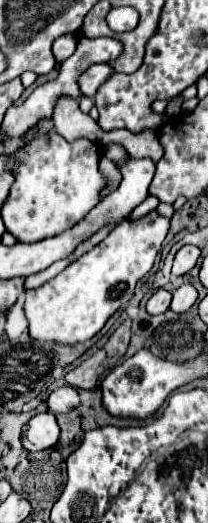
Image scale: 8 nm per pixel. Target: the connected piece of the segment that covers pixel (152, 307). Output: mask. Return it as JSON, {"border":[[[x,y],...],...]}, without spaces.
{"border":[[[157,290],[151,298],[149,298],[149,302],[147,302],[147,312],[149,314],[163,314],[163,312],[167,312],[169,310],[169,304],[171,304],[171,292],[167,292],[167,290]]]}

